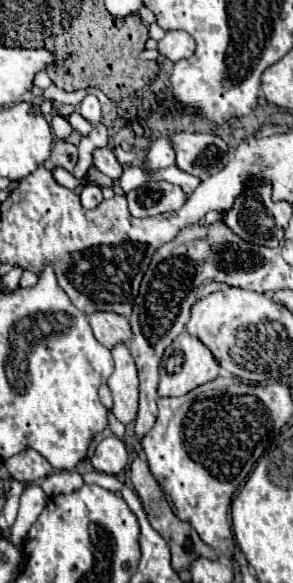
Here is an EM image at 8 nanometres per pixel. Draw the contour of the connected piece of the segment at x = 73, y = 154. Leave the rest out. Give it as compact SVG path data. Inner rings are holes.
M59 139L59 141L53 145L51 157L49 157L43 165L45 165L47 169L63 167L63 169L67 169L69 173L73 173L73 171L75 171L75 165L77 165L77 145Z

